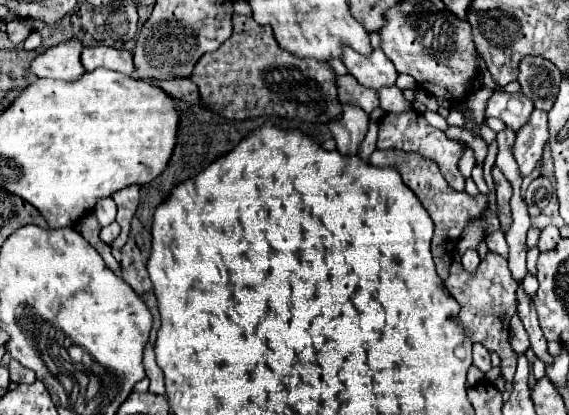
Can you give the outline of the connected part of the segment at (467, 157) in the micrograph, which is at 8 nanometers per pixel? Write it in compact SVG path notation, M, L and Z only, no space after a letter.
M465 146L465 148L463 148L463 152L461 152L461 158L459 158L459 172L461 172L465 178L469 178L469 176L471 176L471 170L473 170L473 166L475 166L473 150Z

